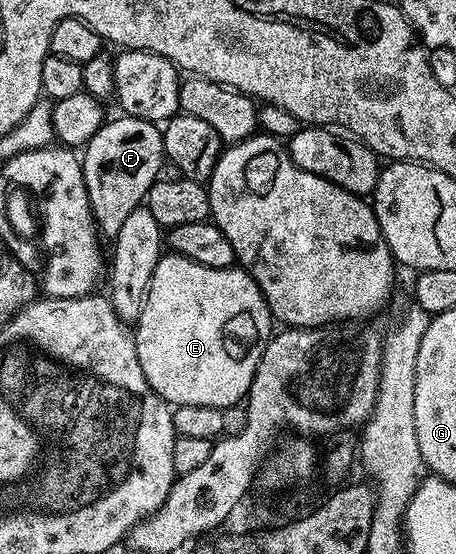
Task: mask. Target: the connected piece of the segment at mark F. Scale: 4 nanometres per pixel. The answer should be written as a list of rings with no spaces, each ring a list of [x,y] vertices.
[[[124,115],[118,118],[110,125],[109,122],[102,124],[101,130],[83,149],[85,186],[93,220],[109,239],[117,236],[119,227],[123,227],[123,219],[148,198],[150,187],[162,176],[161,164],[167,161],[165,138],[154,122]]]

